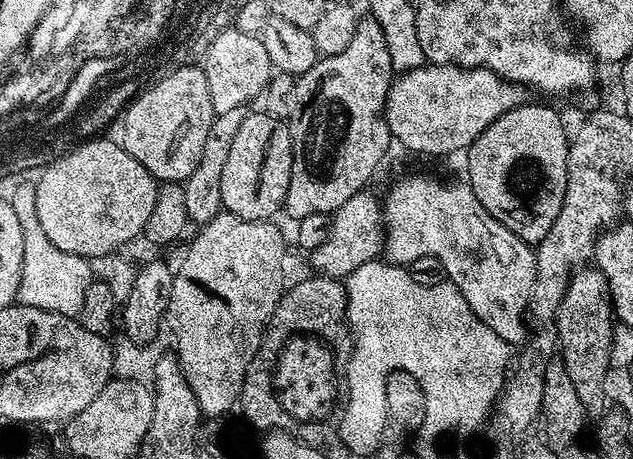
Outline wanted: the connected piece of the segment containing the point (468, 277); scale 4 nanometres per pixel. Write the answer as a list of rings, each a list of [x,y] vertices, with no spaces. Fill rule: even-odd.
[[[407,174],[392,184],[381,209],[386,261],[407,268],[418,257],[437,257],[469,308],[501,340],[519,344],[528,337],[535,250],[490,214],[466,181],[442,182],[427,174]]]

